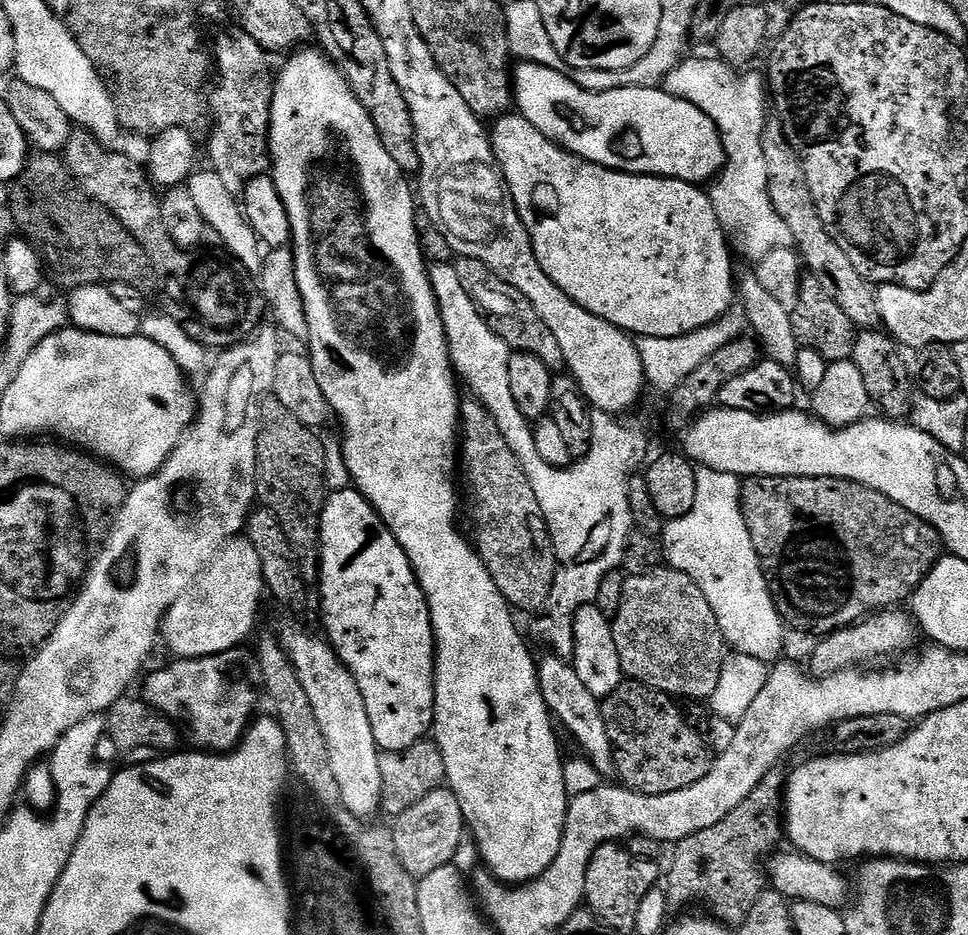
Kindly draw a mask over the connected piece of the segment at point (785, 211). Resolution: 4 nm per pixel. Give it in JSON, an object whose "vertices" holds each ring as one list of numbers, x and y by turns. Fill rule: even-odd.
{"vertices":[[772,118,765,123,762,148,766,150,766,164,770,174,768,183,770,198,782,222,786,222,786,226,790,226,790,232,794,234,795,247,798,249,803,267,811,276,818,278,818,282,822,282,826,294,830,294,830,298,834,298,834,302,842,306,846,318,850,318,857,329,877,327,880,324,880,315,876,301,876,288,864,280,862,274,858,274,858,270,854,270,854,265,850,263,848,255,842,251,842,246,838,246,838,242,830,238,818,214,818,206,814,206,814,198,810,194,810,186,806,182,800,156,786,138,779,119]]}

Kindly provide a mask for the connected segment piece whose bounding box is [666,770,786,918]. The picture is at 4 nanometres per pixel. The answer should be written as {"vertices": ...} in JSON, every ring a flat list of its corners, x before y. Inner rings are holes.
{"vertices":[[770,771,752,791,750,798,722,818,718,826,690,834,690,838,679,840,674,845,673,852,676,853,672,856,672,869,666,872,669,909,704,903,713,912,709,912,713,917,722,918,720,916,728,913,736,900,740,900,741,917,754,910,758,898,766,891,764,863,781,847,780,839,783,841,786,836,783,814,785,791,785,773]]}

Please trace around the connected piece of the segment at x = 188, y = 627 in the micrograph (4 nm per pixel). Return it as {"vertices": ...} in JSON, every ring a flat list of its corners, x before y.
{"vertices":[[246,538,227,540,190,590,170,606,162,625,162,644,173,652,173,657,182,660,217,656,241,647,256,624,263,596,266,596,264,571,254,546]]}

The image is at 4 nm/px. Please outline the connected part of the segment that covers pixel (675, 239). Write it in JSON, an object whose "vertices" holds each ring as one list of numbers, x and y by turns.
{"vertices":[[505,114,493,124,496,125,491,125,490,128,492,149,504,180,508,184,508,191,514,198,514,206,530,234,538,262,544,273,558,286,558,290,562,290,570,299,578,302,578,306,590,310,590,314,598,314,598,318,618,326,633,337,649,336,663,340,697,332,702,326,712,324,719,316,725,316,728,309,733,307,734,276,732,280,732,252,728,249,729,237,720,224,718,214,714,214,711,195,703,187,688,184,685,180,669,180,667,176,636,176,632,172,616,172,613,168,603,168,572,152,567,152,553,140,546,139,539,130,530,126,526,117,519,114]]}

